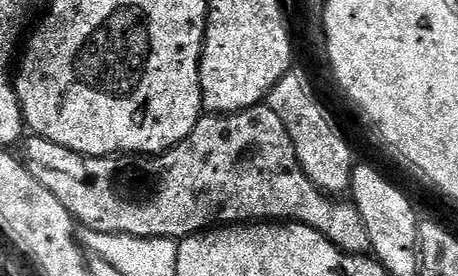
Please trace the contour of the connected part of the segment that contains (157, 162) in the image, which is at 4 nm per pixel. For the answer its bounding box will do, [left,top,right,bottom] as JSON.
[22,105,372,255]

